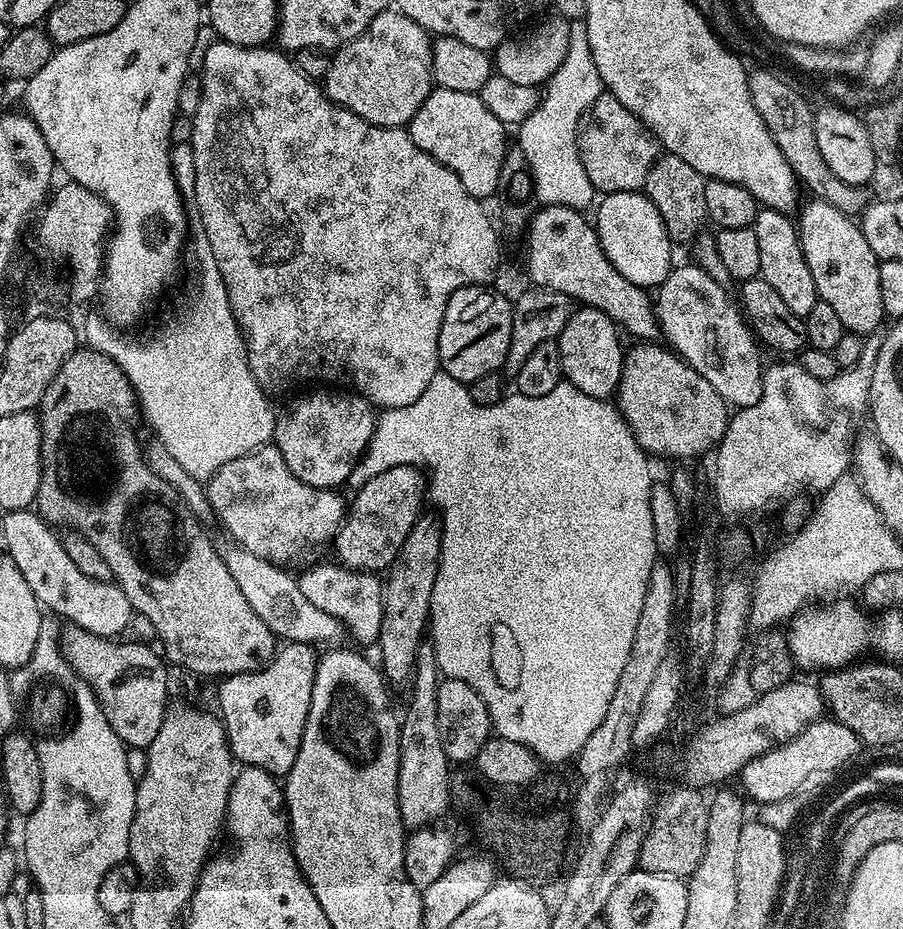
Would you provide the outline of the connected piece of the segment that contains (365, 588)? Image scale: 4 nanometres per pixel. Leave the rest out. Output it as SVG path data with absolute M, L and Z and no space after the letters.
M339 562L331 563L316 564L304 573L299 573L298 581L302 592L311 605L318 606L340 620L348 636L352 635L360 644L375 645L382 630L384 585L381 577L371 572L356 572Z

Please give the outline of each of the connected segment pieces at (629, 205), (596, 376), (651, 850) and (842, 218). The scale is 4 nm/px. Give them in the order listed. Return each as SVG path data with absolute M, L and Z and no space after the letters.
M643 191L609 192L595 205L595 212L594 227L598 242L606 258L610 258L610 266L614 266L626 282L634 282L634 286L645 290L659 288L674 267L674 241L668 237L662 214L658 214L658 206L654 206Z
M580 306L573 311L570 322L558 337L562 354L563 379L578 386L582 394L590 394L599 400L608 400L620 387L620 375L624 365L625 345L620 345L618 325L606 313L597 308Z
M679 787L670 789L665 796L661 795L653 807L652 819L640 847L638 861L639 867L645 872L687 878L692 875L698 862L702 862L702 854L706 850L709 801L701 789Z
M815 198L809 201L808 205L805 203L799 209L798 231L806 266L810 266L810 274L814 274L817 297L836 311L844 329L867 337L886 320L882 310L882 293L878 287L880 261L874 250L870 250L859 223L853 217L847 216L842 210L834 210L830 202Z

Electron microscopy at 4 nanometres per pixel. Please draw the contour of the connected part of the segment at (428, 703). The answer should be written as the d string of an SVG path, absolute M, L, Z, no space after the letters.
M430 642L418 646L416 666L412 669L410 685L412 697L408 709L400 720L400 769L398 770L398 806L405 829L415 830L432 826L447 808L452 799L450 761L442 750L442 734L438 734L438 686L442 673L436 666L436 651Z

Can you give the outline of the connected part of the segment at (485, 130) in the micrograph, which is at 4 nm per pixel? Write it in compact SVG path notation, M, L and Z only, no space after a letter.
M439 86L433 87L426 102L422 102L422 106L418 106L418 114L414 114L414 118L406 125L406 130L410 134L414 146L426 150L426 154L430 154L435 160L442 162L442 166L454 170L454 174L458 174L458 182L462 182L462 186L466 186L468 193L477 200L487 201L487 196L494 195L496 187L498 189L501 187L502 173L506 168L504 155L508 152L508 136L504 133L507 132L506 126L486 108L486 104L479 94Z

